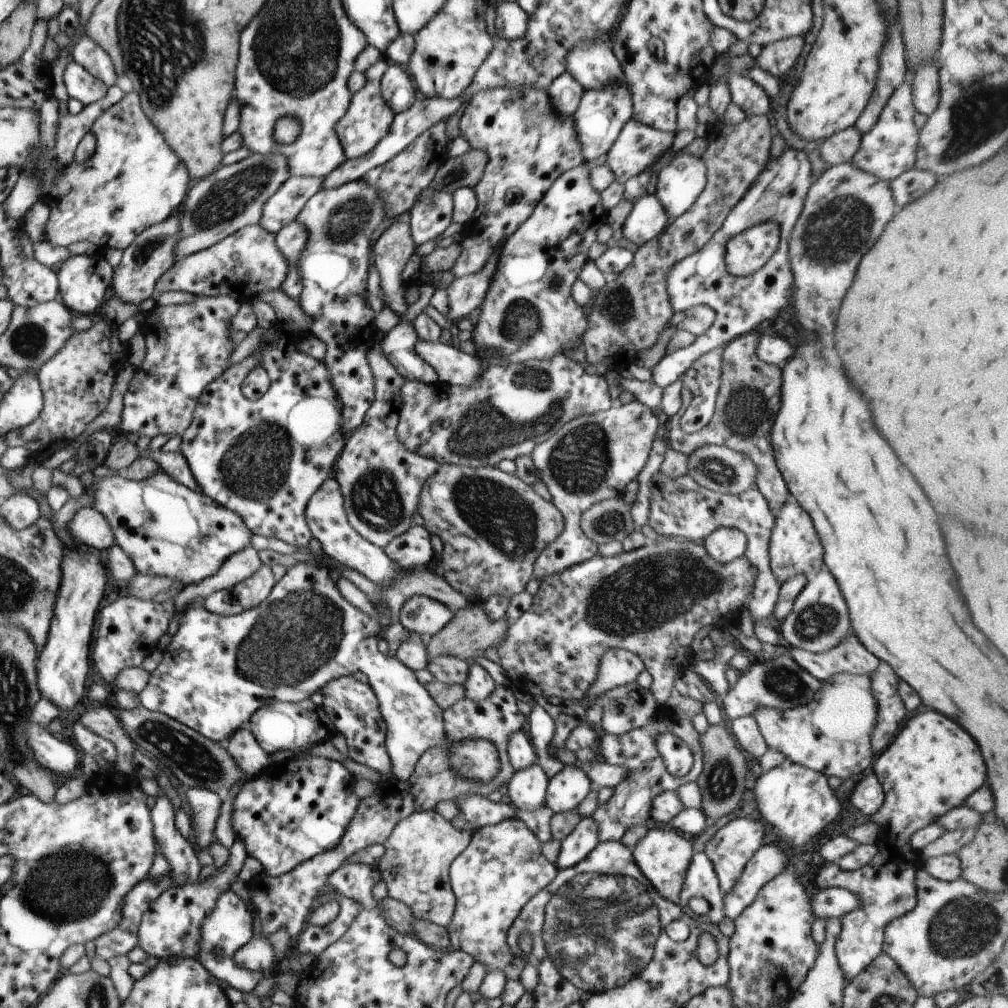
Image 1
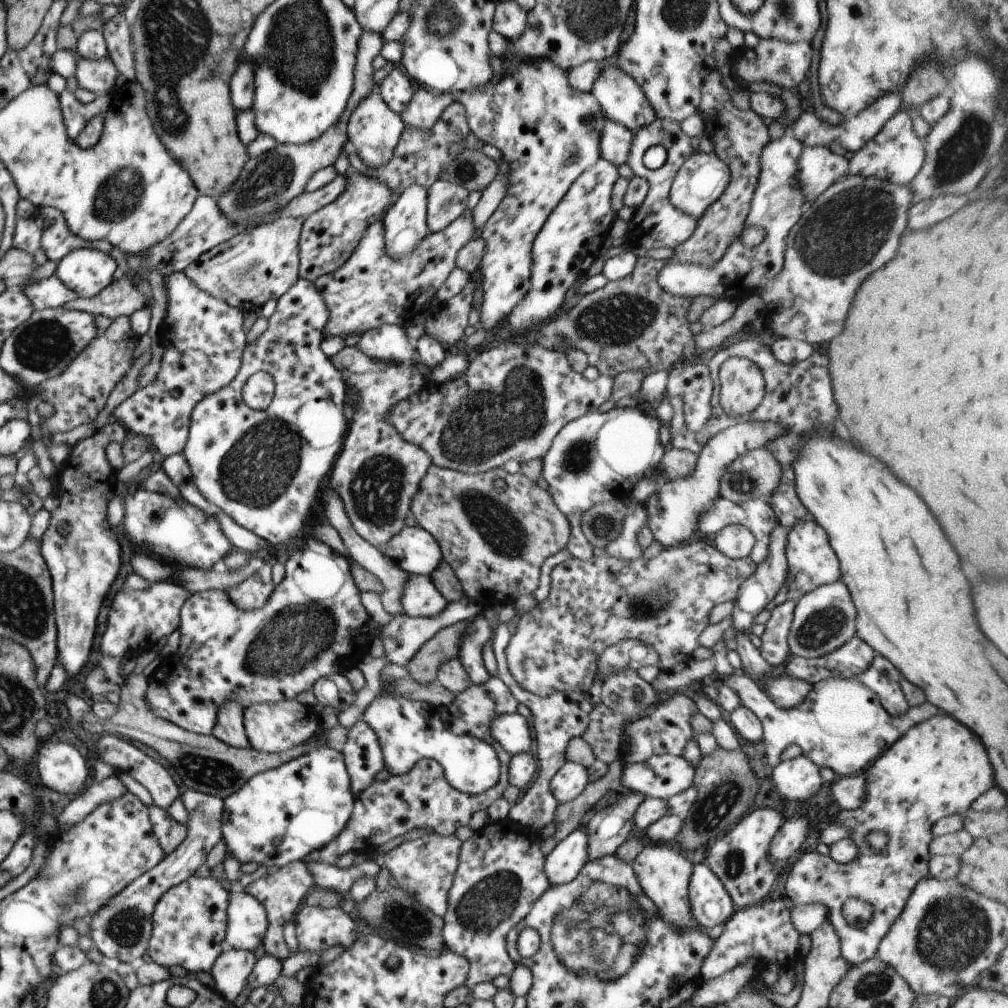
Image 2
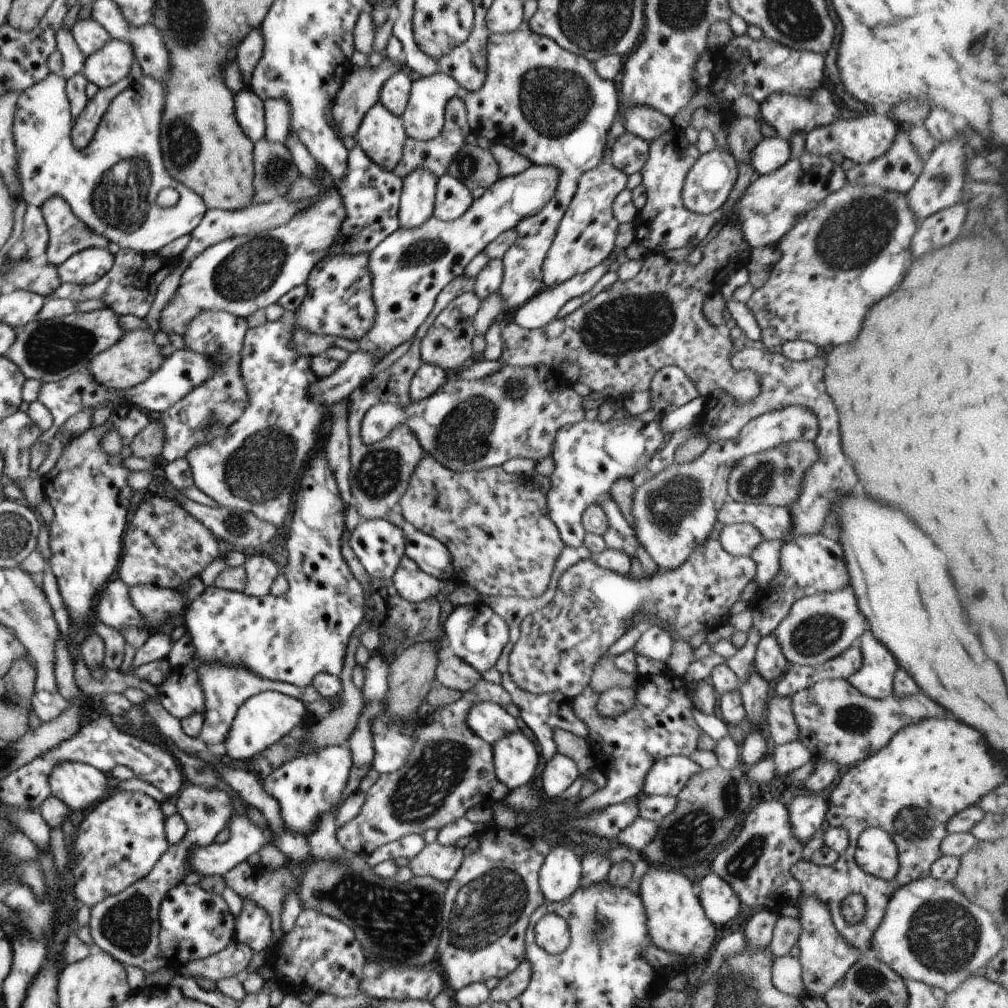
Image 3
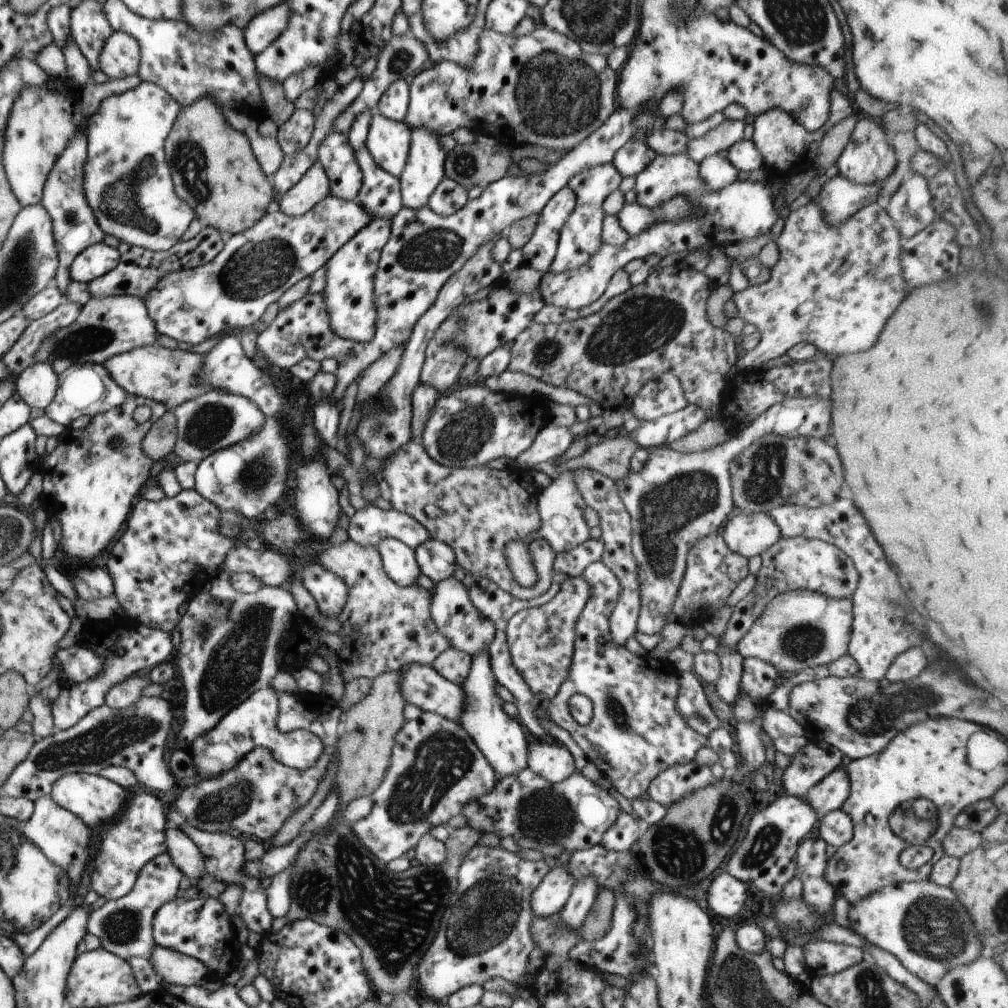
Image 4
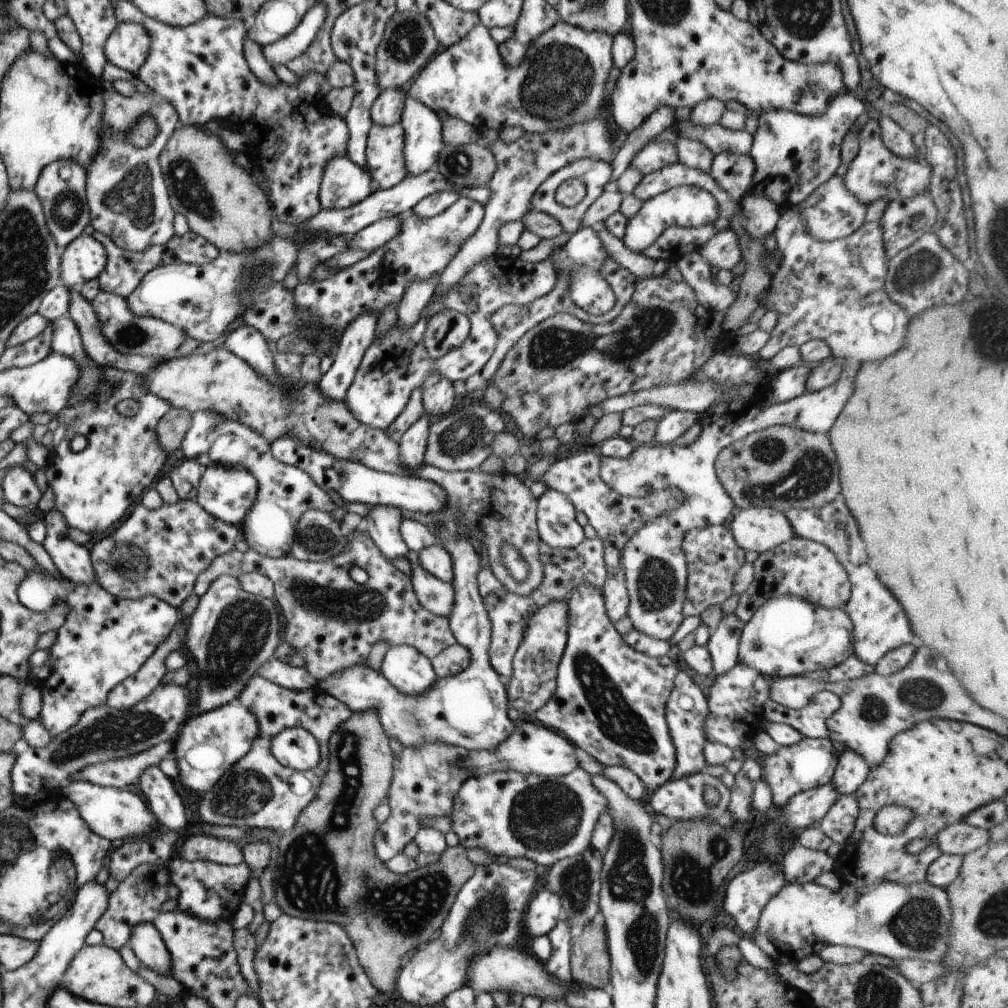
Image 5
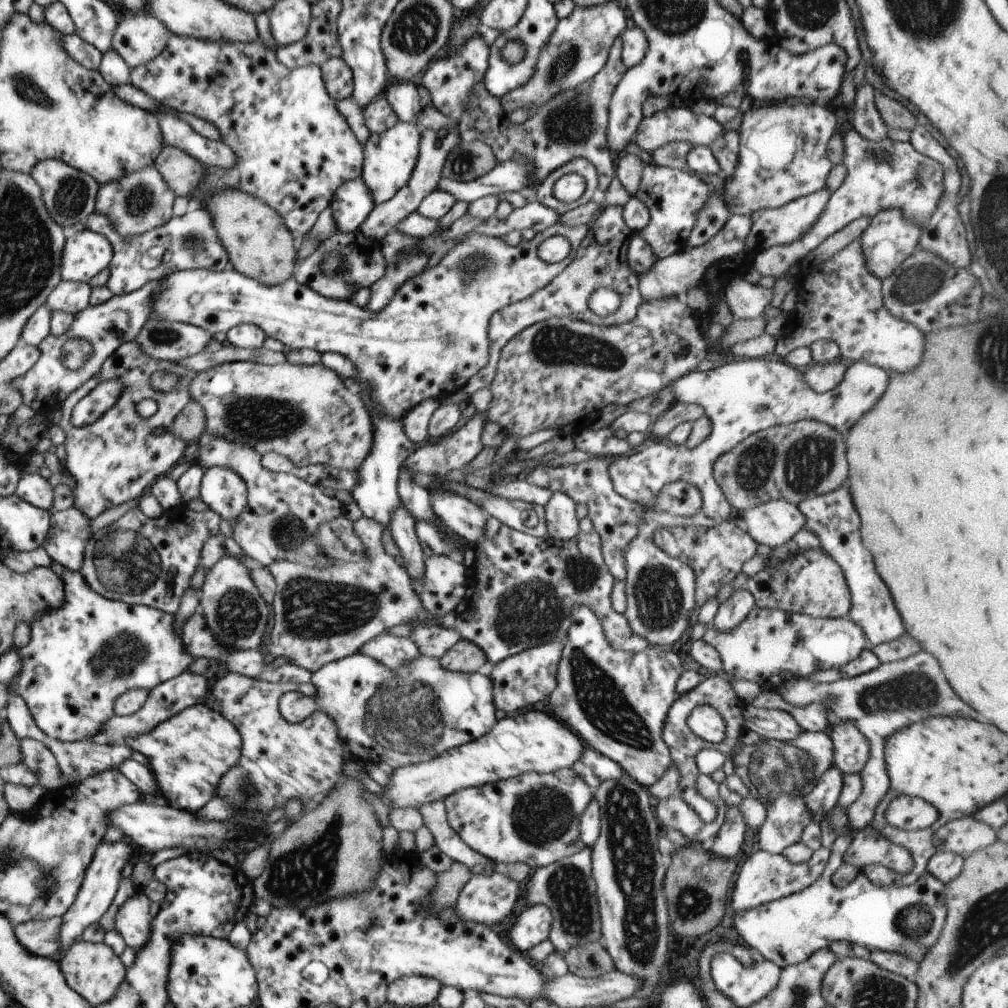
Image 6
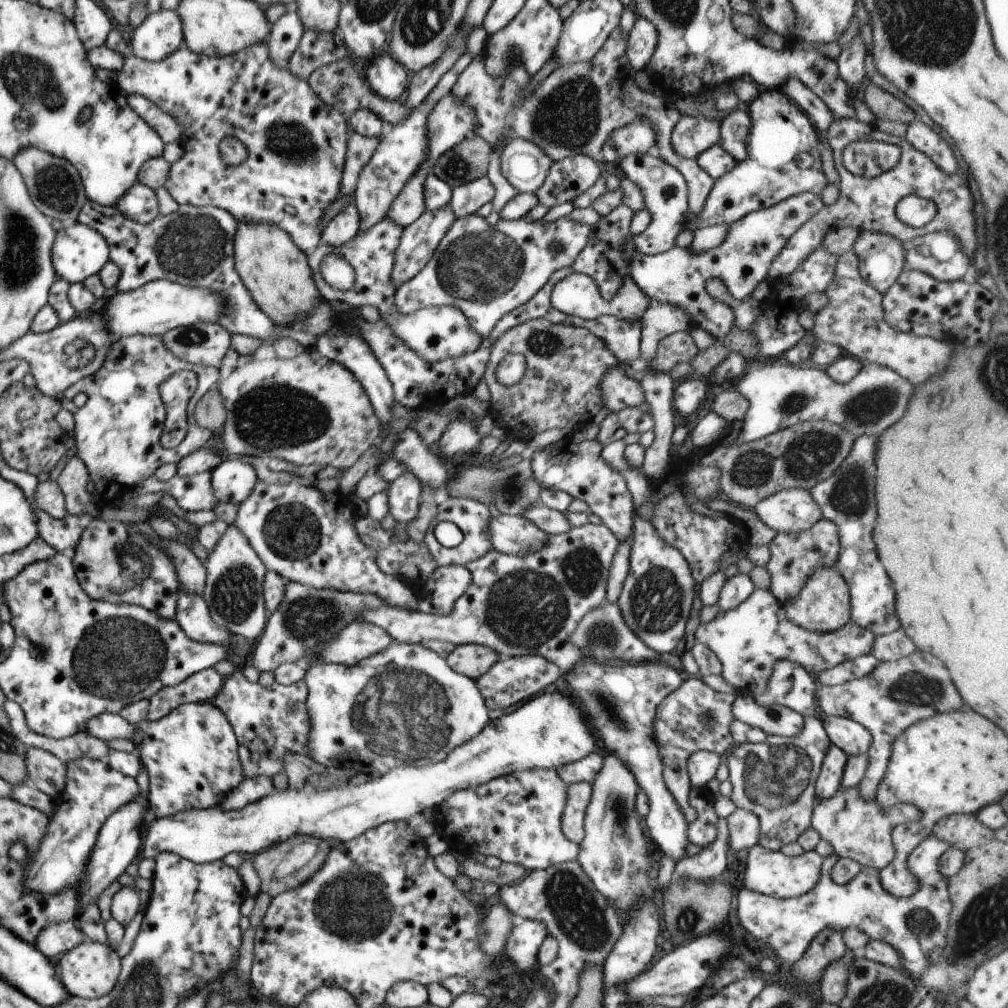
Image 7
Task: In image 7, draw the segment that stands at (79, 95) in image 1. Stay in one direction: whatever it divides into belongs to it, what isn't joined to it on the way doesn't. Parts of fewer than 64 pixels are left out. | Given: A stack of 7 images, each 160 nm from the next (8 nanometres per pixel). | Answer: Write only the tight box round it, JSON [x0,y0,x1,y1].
[131,10,183,61]

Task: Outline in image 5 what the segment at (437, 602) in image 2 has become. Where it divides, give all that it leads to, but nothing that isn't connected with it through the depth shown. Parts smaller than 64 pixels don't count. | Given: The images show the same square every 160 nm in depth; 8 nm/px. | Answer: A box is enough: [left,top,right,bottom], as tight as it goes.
[362,505,407,562]

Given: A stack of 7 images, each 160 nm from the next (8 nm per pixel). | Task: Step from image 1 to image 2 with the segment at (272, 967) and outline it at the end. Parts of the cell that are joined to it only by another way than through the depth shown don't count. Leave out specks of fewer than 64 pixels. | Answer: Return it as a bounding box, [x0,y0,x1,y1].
[209,948,258,1002]

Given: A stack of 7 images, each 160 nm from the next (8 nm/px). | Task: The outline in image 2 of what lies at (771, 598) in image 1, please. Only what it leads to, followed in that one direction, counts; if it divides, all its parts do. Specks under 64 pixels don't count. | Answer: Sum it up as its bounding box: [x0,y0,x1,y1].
[697,497,777,564]

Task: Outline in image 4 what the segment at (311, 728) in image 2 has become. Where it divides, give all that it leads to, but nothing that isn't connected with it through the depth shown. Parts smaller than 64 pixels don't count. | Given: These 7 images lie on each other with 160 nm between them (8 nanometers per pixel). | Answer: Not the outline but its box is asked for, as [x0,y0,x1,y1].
[187,687,323,779]

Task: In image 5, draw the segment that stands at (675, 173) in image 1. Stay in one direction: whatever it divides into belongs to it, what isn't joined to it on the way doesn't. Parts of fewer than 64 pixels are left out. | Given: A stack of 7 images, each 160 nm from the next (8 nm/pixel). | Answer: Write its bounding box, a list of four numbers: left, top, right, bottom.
[708,153,753,203]

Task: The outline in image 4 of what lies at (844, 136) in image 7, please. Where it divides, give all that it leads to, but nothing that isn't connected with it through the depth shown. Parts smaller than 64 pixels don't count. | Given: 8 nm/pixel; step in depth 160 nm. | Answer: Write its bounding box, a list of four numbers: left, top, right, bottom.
[835,118,896,184]

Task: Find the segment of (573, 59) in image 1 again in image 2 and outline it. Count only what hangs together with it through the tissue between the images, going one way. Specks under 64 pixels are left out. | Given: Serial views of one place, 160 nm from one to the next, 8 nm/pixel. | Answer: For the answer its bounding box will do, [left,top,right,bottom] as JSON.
[589,62,656,132]

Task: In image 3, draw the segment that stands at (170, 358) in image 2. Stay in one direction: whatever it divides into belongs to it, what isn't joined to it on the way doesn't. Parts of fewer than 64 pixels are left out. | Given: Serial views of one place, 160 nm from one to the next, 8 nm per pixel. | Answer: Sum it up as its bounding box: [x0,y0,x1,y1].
[150,311,247,461]

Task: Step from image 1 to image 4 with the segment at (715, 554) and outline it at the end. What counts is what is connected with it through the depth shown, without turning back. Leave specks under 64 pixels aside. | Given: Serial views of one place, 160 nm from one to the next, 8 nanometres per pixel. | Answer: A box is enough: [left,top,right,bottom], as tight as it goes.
[722,512,780,558]

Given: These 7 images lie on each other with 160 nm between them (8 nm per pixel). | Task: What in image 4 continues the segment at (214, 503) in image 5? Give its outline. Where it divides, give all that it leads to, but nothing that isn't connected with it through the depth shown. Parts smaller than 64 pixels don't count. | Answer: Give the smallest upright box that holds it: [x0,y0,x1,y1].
[193,416,287,520]

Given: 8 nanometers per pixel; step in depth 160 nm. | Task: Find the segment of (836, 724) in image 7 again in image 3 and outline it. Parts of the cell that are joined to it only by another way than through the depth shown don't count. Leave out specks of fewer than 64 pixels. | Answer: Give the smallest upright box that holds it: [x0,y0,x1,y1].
[786,792,827,842]

